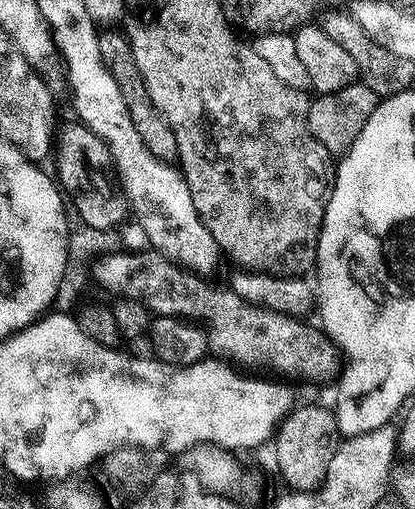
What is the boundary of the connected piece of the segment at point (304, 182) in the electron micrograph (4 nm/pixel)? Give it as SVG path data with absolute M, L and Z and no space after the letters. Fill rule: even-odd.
M278 78L275 80L275 104L251 104L251 136L227 136L227 144L177 144L179 151L177 164L189 186L193 206L197 206L197 214L201 218L201 222L205 222L205 230L209 230L209 234L213 234L213 242L217 242L220 253L226 259L228 256L233 263L239 264L235 266L240 269L248 272L262 272L264 276L306 277L315 267L319 231L323 225L331 189L335 187L337 164L333 159L332 152L325 150L325 146L321 146L321 142L317 142L317 138L313 138L307 125L311 103L308 93L293 90L293 86L285 86L285 82L281 82L281 78Z

